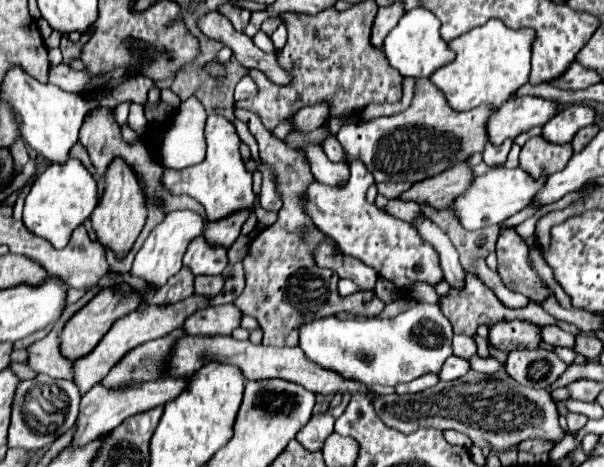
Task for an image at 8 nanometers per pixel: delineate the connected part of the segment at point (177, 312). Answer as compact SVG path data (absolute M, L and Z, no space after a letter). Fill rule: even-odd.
M192 295L192 297L180 301L180 303L172 305L172 307L144 307L144 309L128 313L126 317L118 319L112 325L112 329L104 335L104 339L96 345L96 349L92 353L88 353L86 357L74 361L74 383L80 387L82 393L86 393L90 387L100 383L108 375L108 371L120 361L122 355L126 355L128 351L132 351L140 343L160 339L160 337L168 335L168 331L174 331L174 329L182 327L184 319L188 315L192 315L196 309L202 309L202 307L208 307L208 299L200 299L198 295Z

